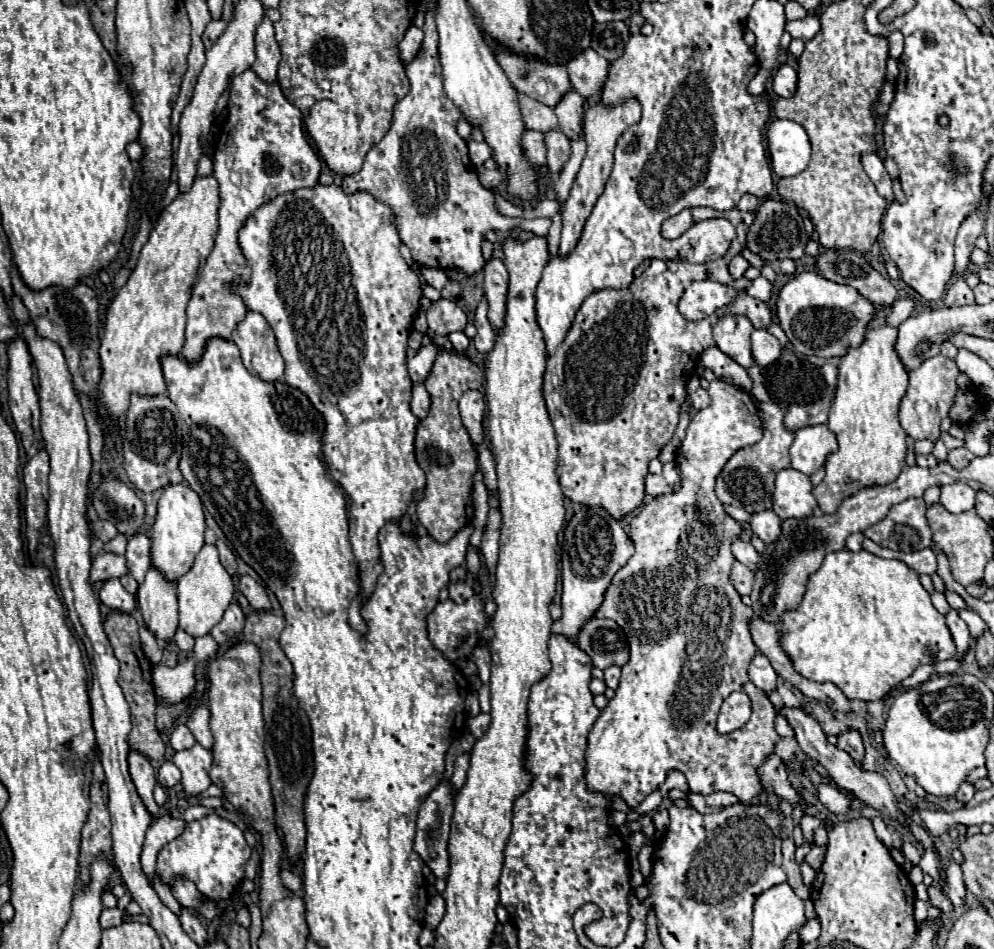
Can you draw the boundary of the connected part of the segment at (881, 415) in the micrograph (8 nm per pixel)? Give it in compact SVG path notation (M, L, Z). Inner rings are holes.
M888 306L876 308L876 314L872 316L872 322L868 322L868 330L864 336L864 342L858 348L848 348L842 356L842 362L838 366L838 382L836 392L832 398L832 408L828 416L828 428L838 440L838 450L828 454L828 460L824 464L826 476L824 480L814 486L812 494L820 506L822 512L834 514L840 502L854 494L860 488L876 486L876 484L888 484L892 482L904 468L904 456L906 456L906 434L898 422L898 406L908 386L908 372L904 370L904 364L900 362L900 356L896 354L896 334L898 328L888 326Z

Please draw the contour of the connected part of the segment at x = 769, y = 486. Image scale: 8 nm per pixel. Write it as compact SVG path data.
M774 402L760 404L760 418L764 426L764 436L758 444L740 448L734 452L734 456L726 462L720 476L716 478L716 496L722 504L732 504L738 508L744 508L746 512L762 512L772 508L772 490L774 490L774 476L778 470L784 470L790 466L788 448L792 444L792 432L788 432L782 426L782 408Z

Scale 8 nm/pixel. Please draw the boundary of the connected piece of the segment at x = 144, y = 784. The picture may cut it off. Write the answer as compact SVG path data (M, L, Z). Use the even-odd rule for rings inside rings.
M130 750L130 754L128 754L128 768L130 768L132 782L136 784L136 790L138 790L140 798L142 798L142 802L146 804L148 812L154 818L158 818L158 804L152 798L152 788L156 784L156 778L154 778L154 768L152 768L150 760L144 754Z

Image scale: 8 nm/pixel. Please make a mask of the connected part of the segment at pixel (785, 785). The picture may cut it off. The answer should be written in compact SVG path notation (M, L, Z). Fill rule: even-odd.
M770 754L768 758L764 758L764 762L758 766L756 772L760 774L760 784L764 786L766 794L774 794L774 796L790 802L790 806L792 806L792 819L795 823L793 839L795 845L800 846L804 842L800 828L804 810L798 804L798 800L800 800L798 792L792 788L790 780L788 780L788 766L786 766L786 762L780 756Z

